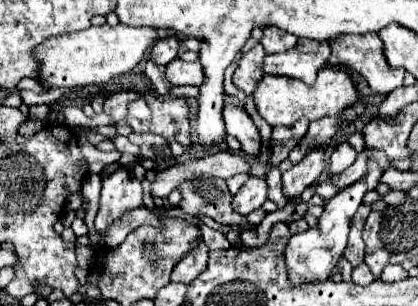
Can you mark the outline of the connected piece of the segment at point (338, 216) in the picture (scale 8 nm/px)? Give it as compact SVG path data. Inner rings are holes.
M371 159L369 173L359 183L353 183L351 187L345 187L345 191L339 191L333 199L329 199L323 207L323 215L317 219L317 231L315 227L307 229L305 233L297 233L289 239L285 247L285 263L287 263L287 275L289 283L301 285L301 283L313 283L313 281L327 281L337 267L337 261L343 257L343 251L347 247L347 235L349 235L349 223L355 215L357 207L363 201L363 195L379 185L379 177L383 175L381 167Z

